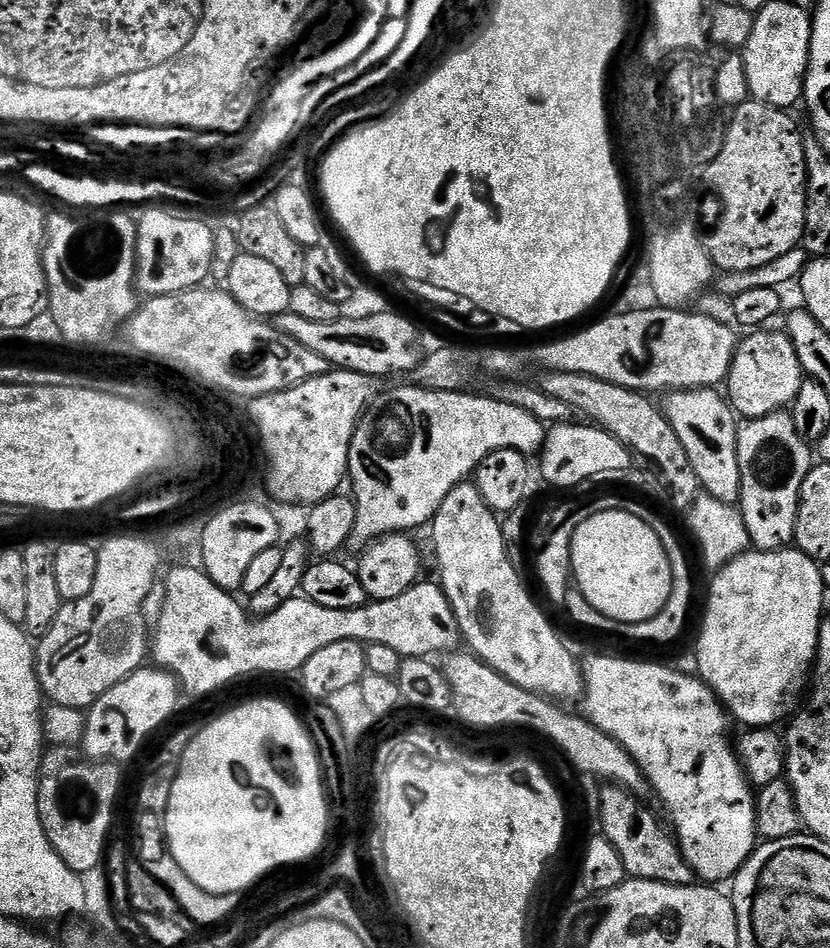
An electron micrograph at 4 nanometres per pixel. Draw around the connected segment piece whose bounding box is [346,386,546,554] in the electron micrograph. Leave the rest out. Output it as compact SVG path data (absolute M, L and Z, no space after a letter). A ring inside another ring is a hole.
M405 386L396 392L396 405L393 408L380 408L369 410L364 413L360 426L357 428L354 438L350 444L350 458L348 459L347 479L352 480L351 495L354 497L356 505L356 525L354 530L348 535L346 541L347 551L363 553L365 548L369 548L377 540L384 536L394 536L397 534L408 534L413 530L411 528L420 528L427 525L438 510L438 506L442 506L442 498L446 498L446 494L450 494L450 490L454 490L454 486L465 483L475 473L477 466L487 458L491 452L497 450L514 450L515 452L523 452L525 454L539 453L544 447L544 438L546 435L546 425L538 418L534 418L534 414L526 414L526 410L518 410L518 406L510 406L501 400L492 399L491 395L484 396L468 396L467 391L462 392L435 392L434 390L422 390L421 388L413 388Z

